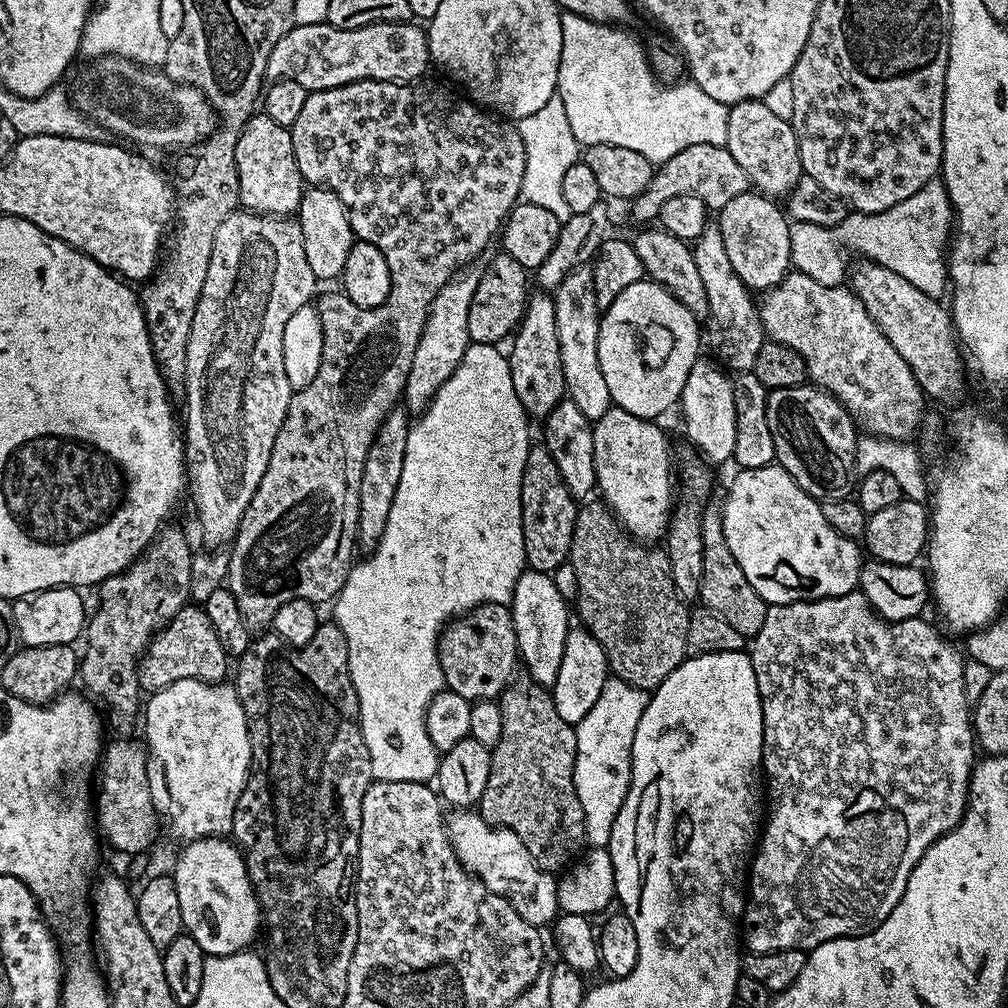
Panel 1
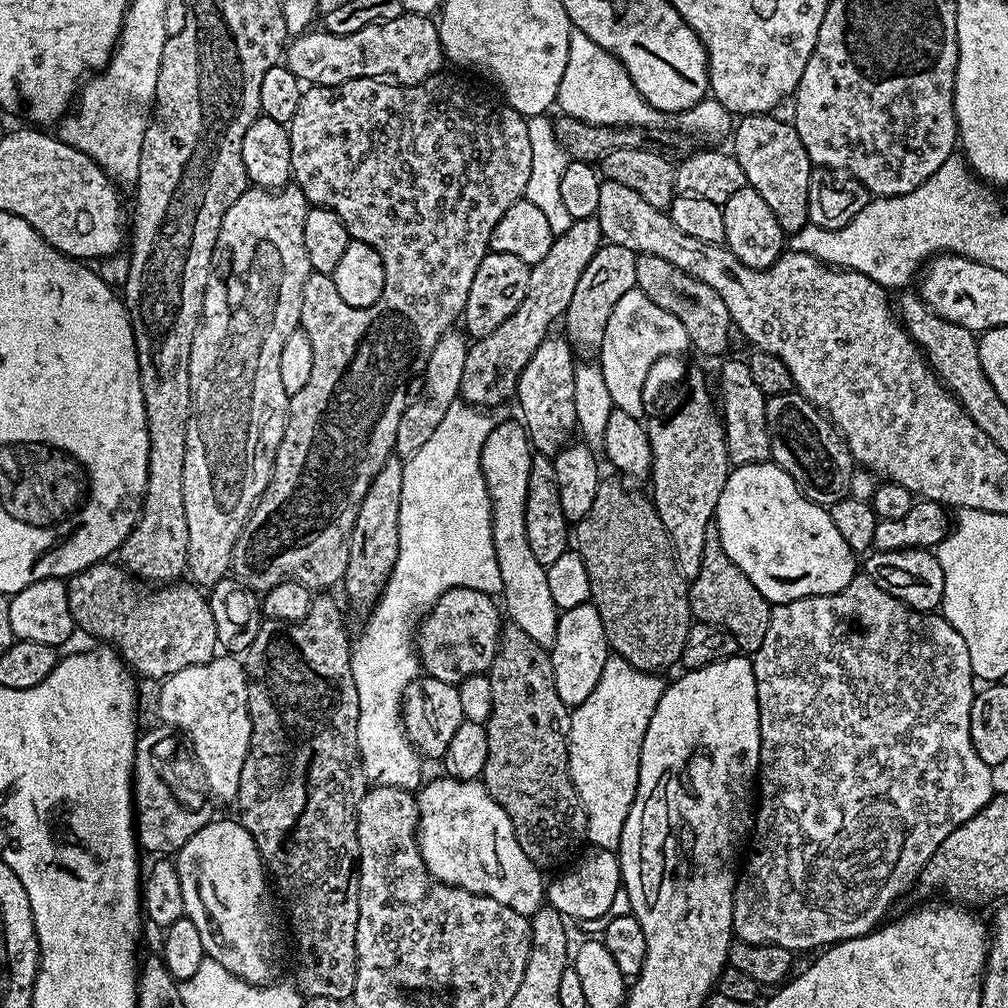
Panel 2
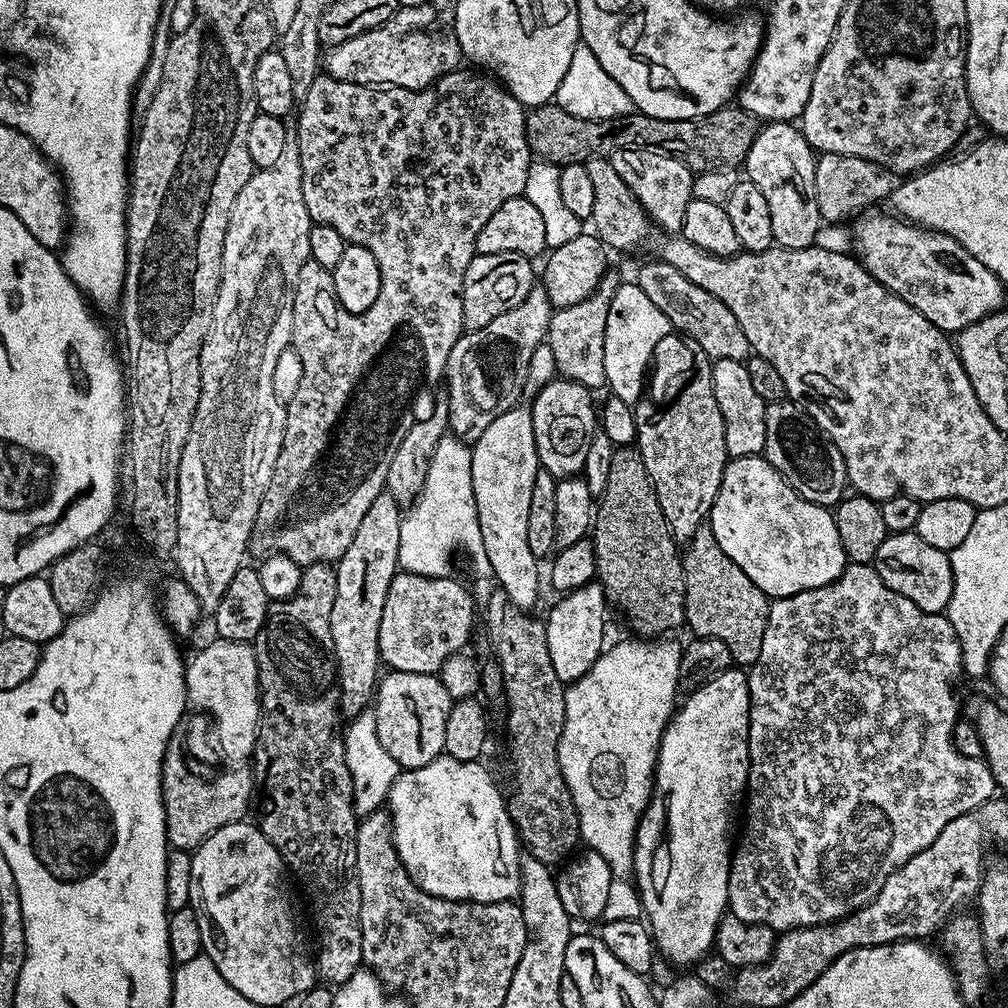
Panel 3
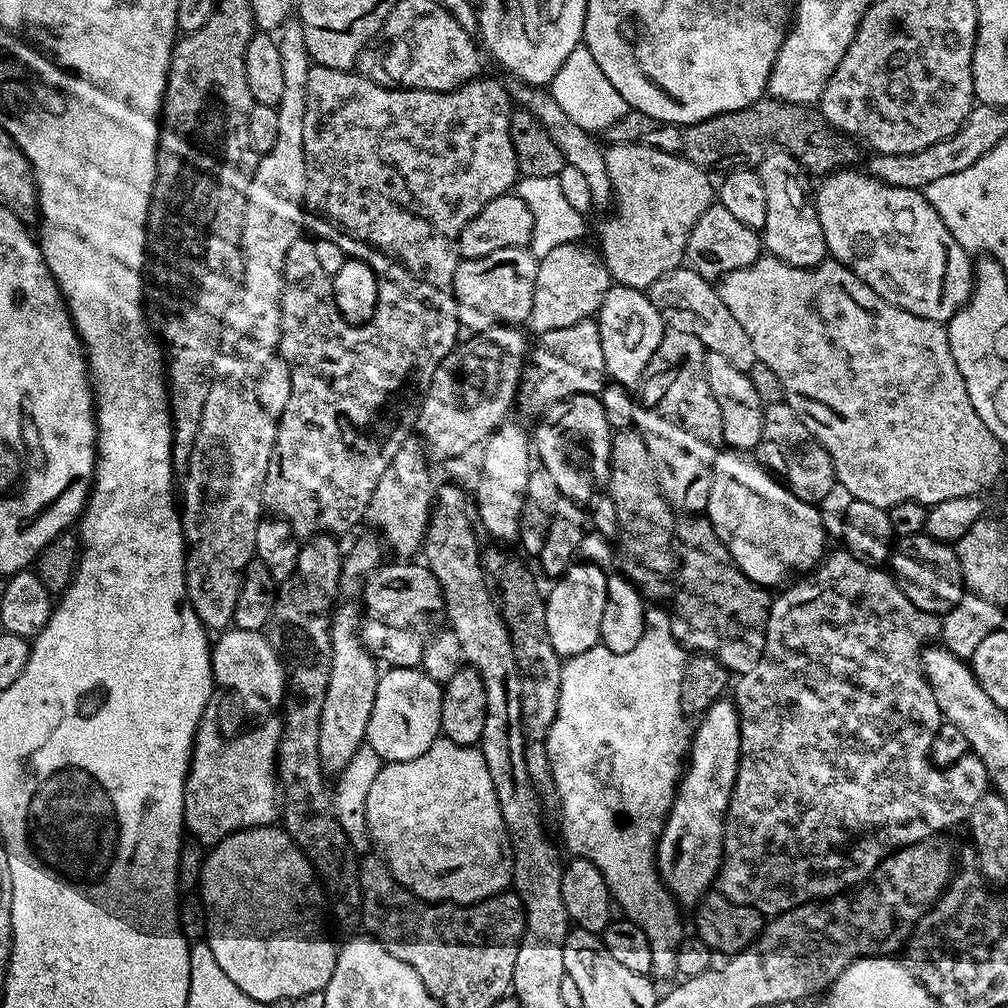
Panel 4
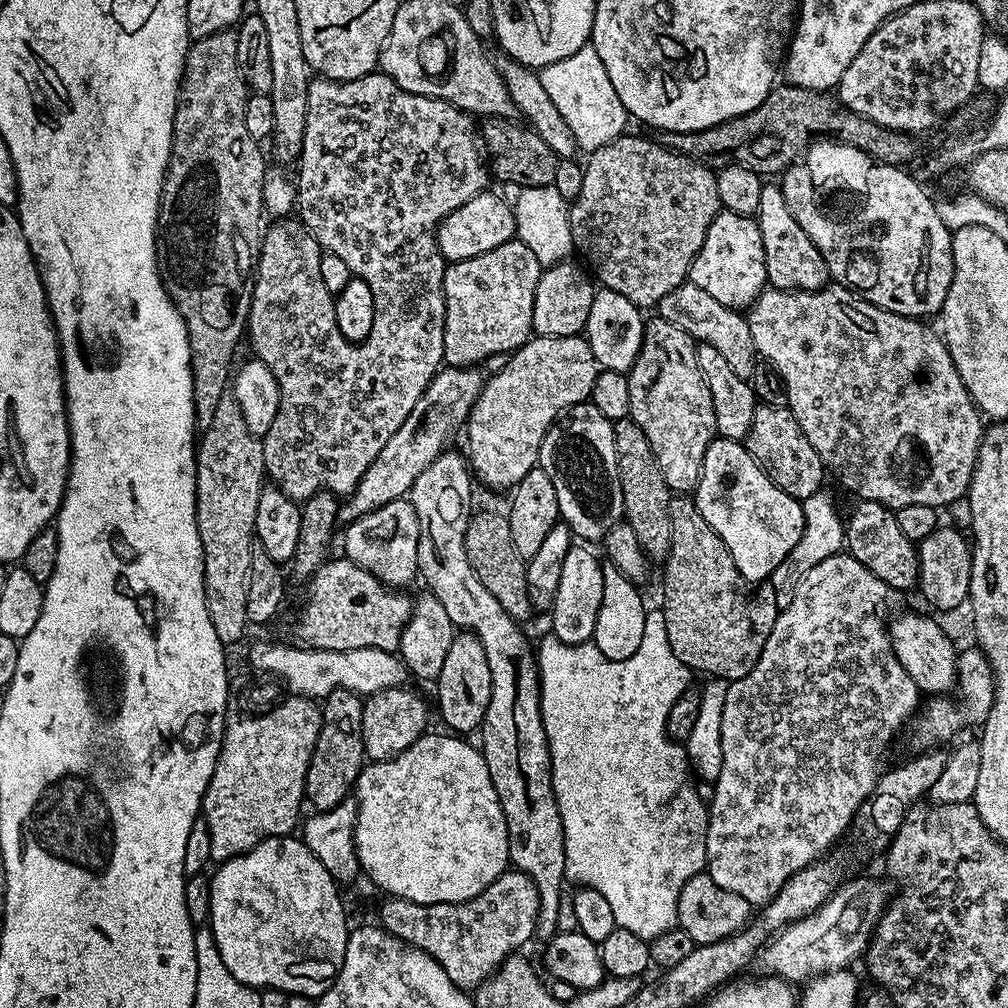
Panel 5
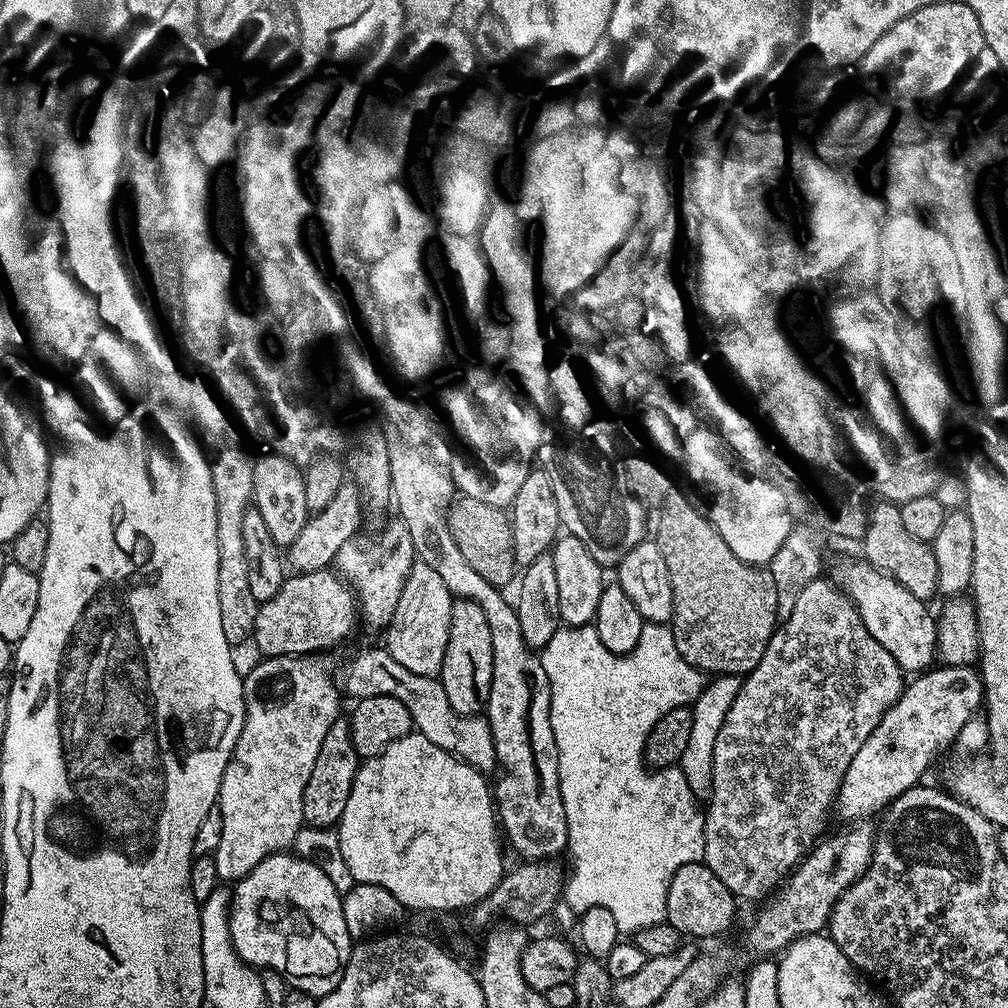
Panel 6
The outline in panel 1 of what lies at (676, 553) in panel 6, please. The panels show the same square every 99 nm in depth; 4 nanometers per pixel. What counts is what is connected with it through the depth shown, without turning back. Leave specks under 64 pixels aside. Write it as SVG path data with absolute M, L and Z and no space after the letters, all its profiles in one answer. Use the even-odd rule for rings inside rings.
M709 502L702 514L702 550L704 561L702 562L702 590L700 591L699 603L707 611L716 616L726 618L738 634L745 638L755 638L758 630L762 630L762 622L766 622L766 614L769 605L746 582L746 574L742 574L742 566L734 562L734 554L730 554L730 546L726 546L726 534L722 530L722 518L724 517L721 505Z

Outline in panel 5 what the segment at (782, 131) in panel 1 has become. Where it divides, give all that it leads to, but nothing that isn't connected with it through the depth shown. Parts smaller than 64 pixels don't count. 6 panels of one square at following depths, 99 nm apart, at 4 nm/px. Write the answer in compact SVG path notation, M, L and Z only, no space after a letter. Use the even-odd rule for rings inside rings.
M765 183L762 198L758 198L760 211L754 219L760 227L762 246L766 254L766 274L768 284L773 288L786 288L789 290L811 290L823 288L829 283L830 273L818 246L802 230L790 210L784 197L783 187L779 183Z

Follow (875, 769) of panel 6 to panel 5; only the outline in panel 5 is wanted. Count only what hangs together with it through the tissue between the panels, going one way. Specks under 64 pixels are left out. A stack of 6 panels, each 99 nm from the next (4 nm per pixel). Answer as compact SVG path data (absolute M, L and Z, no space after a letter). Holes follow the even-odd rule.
M969 646L965 652L963 649L957 655L956 684L958 685L958 691L955 695L936 694L931 698L925 699L919 705L918 711L914 716L916 733L912 736L913 742L918 746L916 747L917 749L935 749L937 746L947 745L947 740L951 736L958 735L960 728L966 727L967 724L979 726L984 723L986 714L990 714L990 702L994 702L994 678L984 653L979 648Z

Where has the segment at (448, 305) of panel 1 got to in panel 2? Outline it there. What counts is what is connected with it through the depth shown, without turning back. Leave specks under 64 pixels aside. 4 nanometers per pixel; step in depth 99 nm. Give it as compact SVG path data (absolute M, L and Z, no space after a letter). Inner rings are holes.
M449 330L446 334L442 334L442 338L438 338L438 346L434 346L434 350L422 365L424 397L421 400L413 399L409 403L408 409L402 414L402 422L398 422L395 455L401 458L414 455L422 446L422 442L427 442L430 434L434 434L434 430L438 430L438 422L442 422L442 414L446 414L448 407L457 403L460 396L462 370L466 370L466 354L469 343L469 337L460 330Z

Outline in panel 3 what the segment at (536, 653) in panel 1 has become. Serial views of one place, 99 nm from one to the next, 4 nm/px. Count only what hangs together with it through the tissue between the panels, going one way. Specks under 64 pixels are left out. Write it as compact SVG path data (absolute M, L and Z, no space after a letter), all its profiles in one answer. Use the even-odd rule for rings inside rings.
M545 340L534 348L519 402L504 414L500 414L498 418L494 418L479 438L473 441L471 447L471 488L474 490L475 509L478 510L482 546L485 547L489 571L500 582L501 591L505 592L515 605L529 610L534 608L533 605L538 600L540 580L542 584L542 568L540 572L539 559L530 549L530 542L527 541L527 519L530 516L531 495L534 490L534 480L540 471L540 460L537 458L537 446L534 442L532 406L542 388L555 379L556 375L556 355Z

